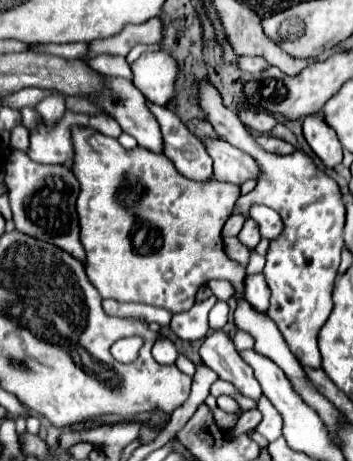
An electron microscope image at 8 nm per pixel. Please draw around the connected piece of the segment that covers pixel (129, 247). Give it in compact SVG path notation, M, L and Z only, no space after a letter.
M73 126L73 166L71 172L81 184L81 192L77 198L77 214L79 214L79 240L87 254L87 276L89 282L97 288L97 292L103 298L117 298L119 302L141 302L151 304L169 310L171 314L187 312L193 306L193 298L197 290L207 284L213 278L229 280L237 290L237 310L233 312L235 324L239 330L249 332L255 338L255 350L269 360L273 360L291 380L293 388L297 388L299 396L317 410L321 420L327 424L329 434L333 434L333 412L337 410L329 400L325 400L319 392L313 392L305 384L305 376L301 376L301 366L297 364L297 358L285 344L279 328L273 324L273 320L265 314L253 312L249 308L249 302L243 300L243 280L245 280L245 268L233 262L223 252L223 238L221 228L227 222L237 198L239 198L239 186L209 180L209 182L195 182L185 178L177 172L171 160L163 154L153 154L145 148L133 148L125 150L117 138L105 136L93 128Z

